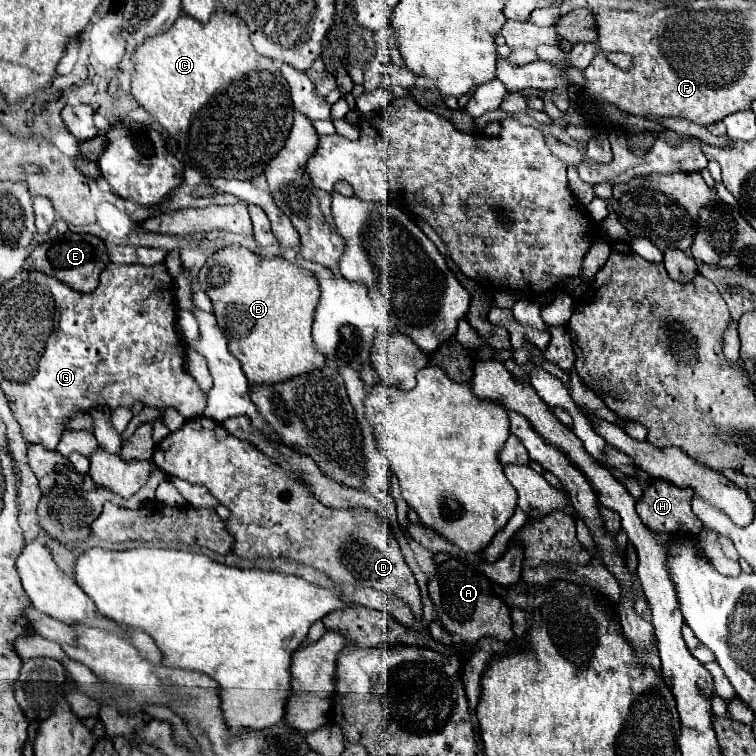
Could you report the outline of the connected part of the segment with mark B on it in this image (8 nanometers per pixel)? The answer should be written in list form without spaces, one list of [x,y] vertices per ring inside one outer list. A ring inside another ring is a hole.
[[[226,247],[214,253],[206,265],[198,273],[198,281],[202,291],[212,301],[212,313],[216,317],[218,327],[228,337],[228,349],[234,357],[238,357],[242,371],[248,379],[248,385],[276,385],[288,381],[298,375],[306,375],[324,365],[324,357],[312,349],[312,323],[314,311],[320,301],[320,289],[312,273],[302,271],[300,267],[284,261],[282,257],[266,259],[244,247]],[[288,309],[308,309],[308,317],[302,313],[294,313]]]

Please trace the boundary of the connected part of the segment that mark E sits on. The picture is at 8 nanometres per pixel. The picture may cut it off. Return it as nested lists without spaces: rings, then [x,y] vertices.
[[[66,233],[54,241],[46,241],[38,245],[24,263],[26,271],[42,271],[48,277],[54,277],[66,283],[70,289],[78,293],[92,293],[98,287],[98,277],[108,263],[108,253],[104,243],[88,233]]]

